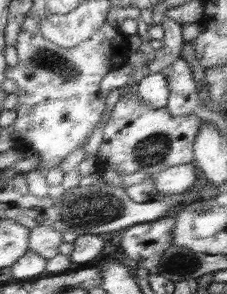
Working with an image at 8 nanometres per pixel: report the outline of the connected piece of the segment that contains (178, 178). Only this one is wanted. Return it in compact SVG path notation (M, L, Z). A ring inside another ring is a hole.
M193 163L163 169L162 172L152 174L154 187L162 195L186 193L196 181L196 172L197 168Z

